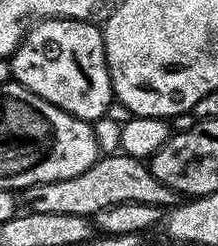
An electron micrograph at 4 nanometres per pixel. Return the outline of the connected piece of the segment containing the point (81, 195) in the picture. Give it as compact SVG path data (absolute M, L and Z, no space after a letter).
M125 153L117 154L103 154L92 165L92 169L84 169L80 177L68 177L68 181L48 181L25 187L20 192L21 206L32 213L72 213L93 217L99 215L105 207L115 207L121 203L139 203L170 209L179 202L179 195L168 189L168 185L156 181L143 160Z

